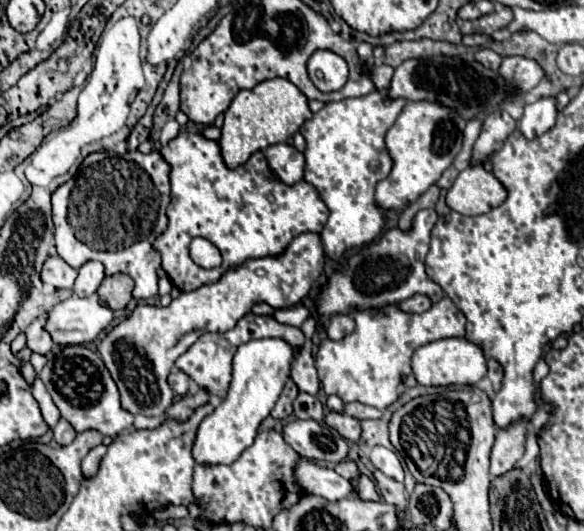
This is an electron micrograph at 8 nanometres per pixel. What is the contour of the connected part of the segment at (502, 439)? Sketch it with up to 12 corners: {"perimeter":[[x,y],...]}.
{"perimeter":[[526,425],[498,429],[490,475],[502,477],[524,455]]}

